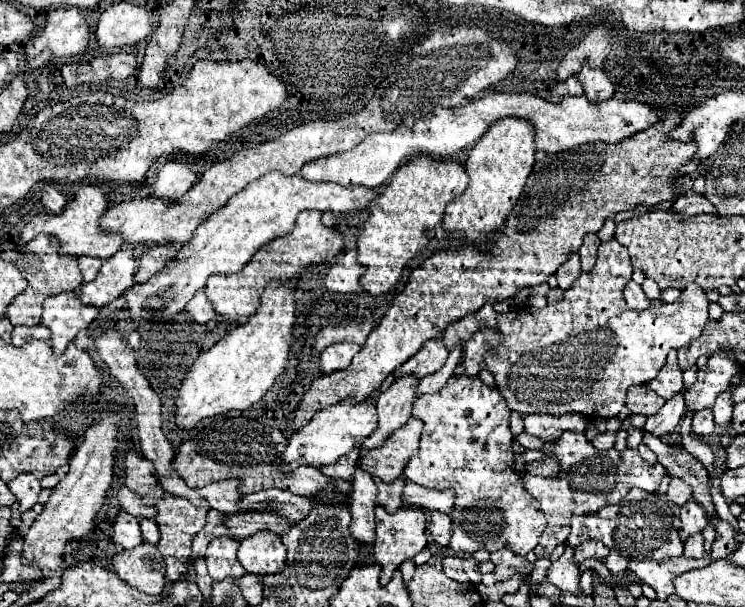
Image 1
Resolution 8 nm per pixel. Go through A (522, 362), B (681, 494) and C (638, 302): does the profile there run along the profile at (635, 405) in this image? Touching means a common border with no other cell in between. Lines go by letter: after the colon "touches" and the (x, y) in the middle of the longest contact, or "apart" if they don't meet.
A: touches (630, 387)
B: apart
C: apart

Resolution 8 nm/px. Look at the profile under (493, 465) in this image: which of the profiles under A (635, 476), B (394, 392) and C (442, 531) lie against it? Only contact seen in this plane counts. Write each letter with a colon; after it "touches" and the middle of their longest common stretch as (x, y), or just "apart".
A: touches (540, 509)
B: touches (412, 405)
C: touches (451, 531)

